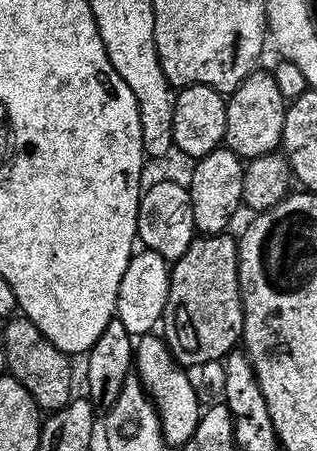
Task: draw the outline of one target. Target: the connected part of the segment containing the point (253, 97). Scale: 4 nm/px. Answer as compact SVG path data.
M261 72L250 73L247 80L231 94L227 101L227 125L224 144L227 146L228 152L237 154L238 158L241 159L268 157L276 154L282 148L281 135L285 126L287 103L282 99L273 77L268 72Z

